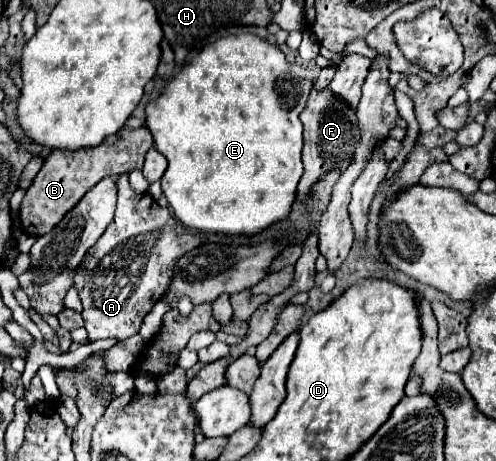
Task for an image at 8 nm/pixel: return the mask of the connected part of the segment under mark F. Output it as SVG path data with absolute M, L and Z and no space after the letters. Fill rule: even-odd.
M326 87L322 91L312 89L308 103L300 113L300 121L304 123L304 175L298 185L298 199L300 203L306 203L310 199L314 183L320 177L324 177L332 169L346 169L350 165L358 143L358 117L346 101L342 101Z

